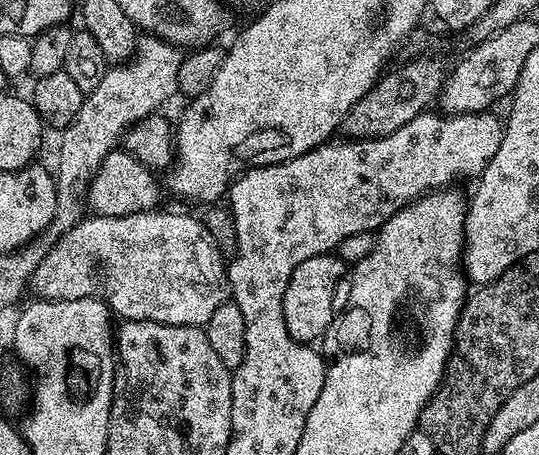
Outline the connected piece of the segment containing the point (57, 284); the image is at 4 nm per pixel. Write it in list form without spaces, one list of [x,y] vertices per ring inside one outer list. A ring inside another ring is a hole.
[[[157,209],[155,211],[139,211],[130,213],[126,217],[106,217],[105,215],[93,214],[89,217],[81,218],[62,238],[57,239],[56,243],[48,252],[46,257],[34,269],[30,291],[36,299],[65,299],[74,301],[75,299],[101,299],[112,312],[113,316],[119,317],[124,321],[141,323],[142,321],[154,321],[166,325],[186,325],[187,327],[203,327],[210,321],[210,316],[214,314],[214,309],[222,305],[229,298],[230,288],[228,285],[228,268],[225,256],[221,255],[220,250],[212,243],[210,233],[204,227],[199,218],[192,215],[175,215],[172,211]]]

